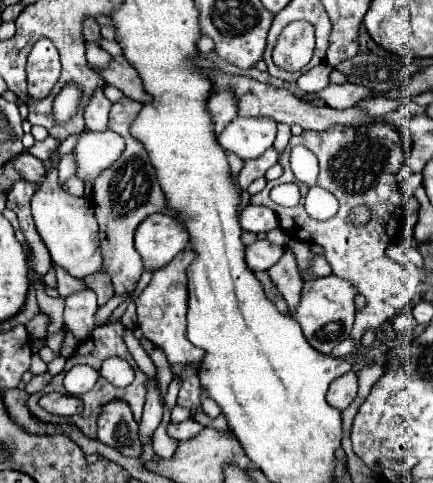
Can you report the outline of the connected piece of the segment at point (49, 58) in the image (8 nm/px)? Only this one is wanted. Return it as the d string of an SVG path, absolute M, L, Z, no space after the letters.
M42 37L34 43L26 63L26 75L28 75L28 95L26 99L18 99L18 103L40 101L50 95L52 87L60 77L58 51L52 45L52 41Z

